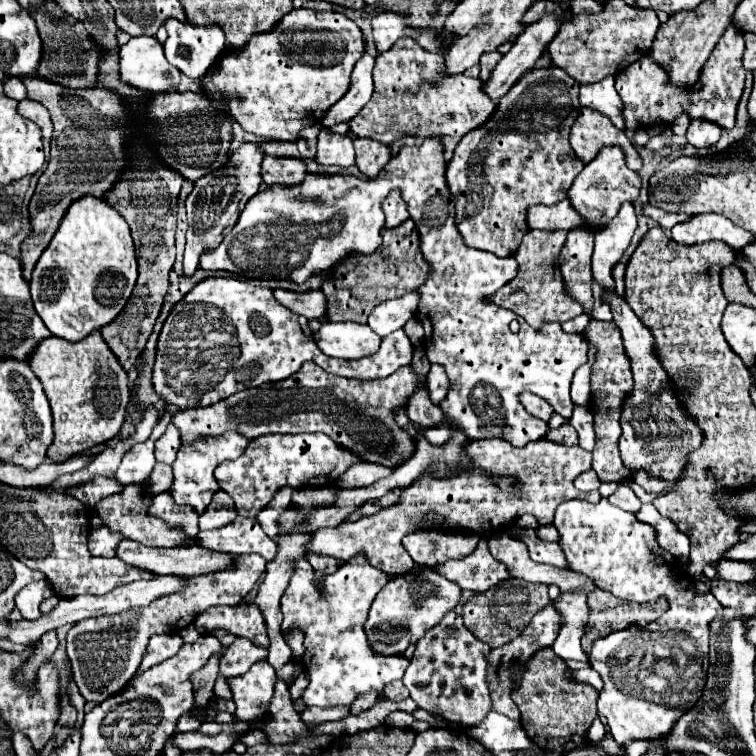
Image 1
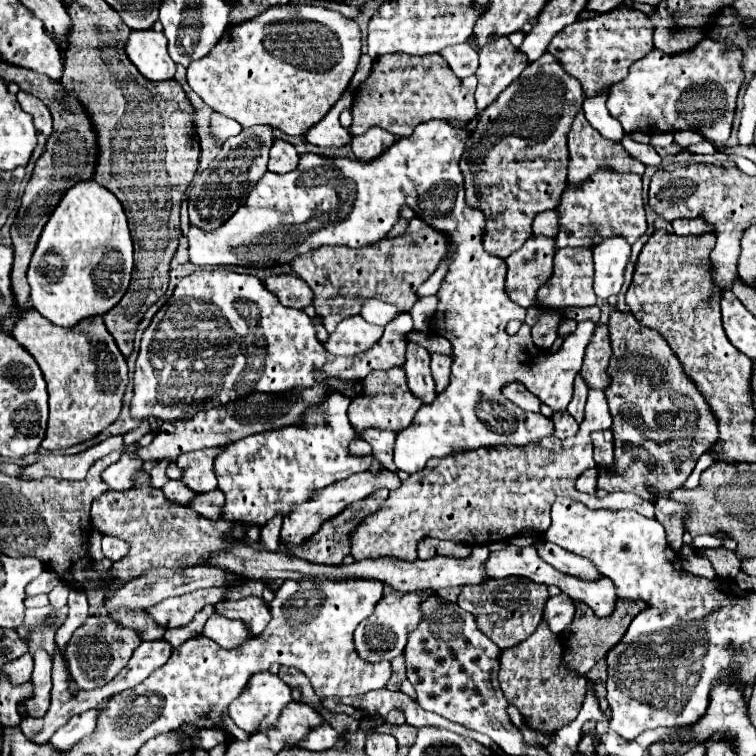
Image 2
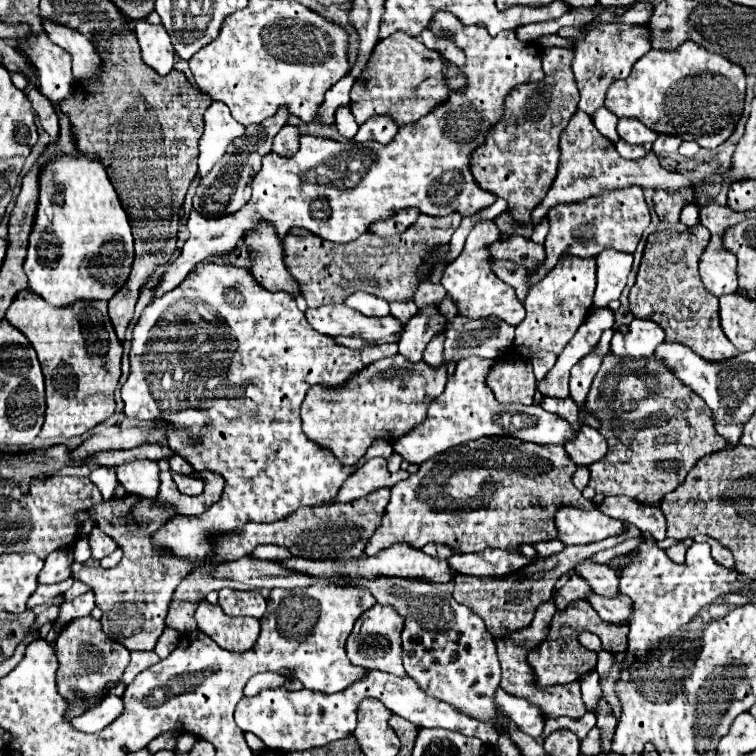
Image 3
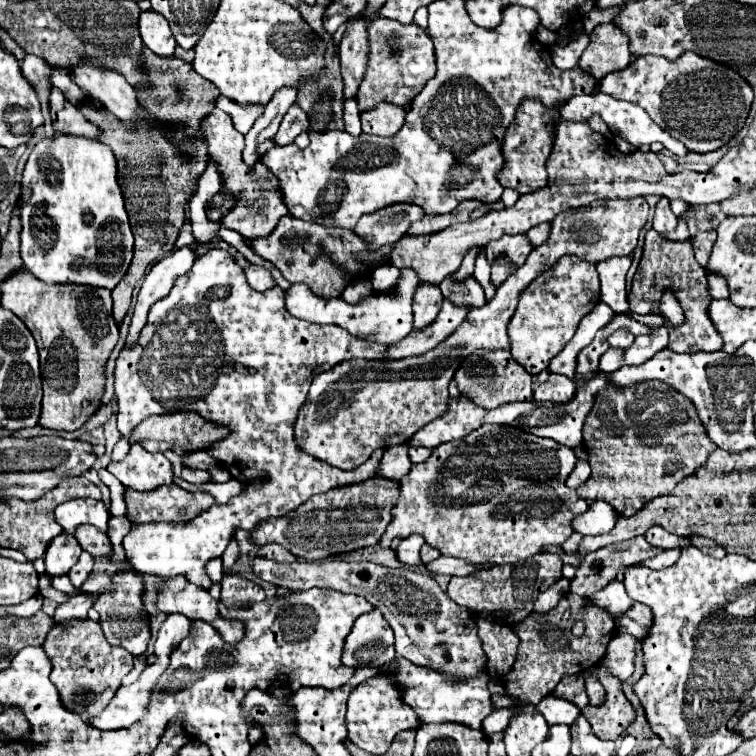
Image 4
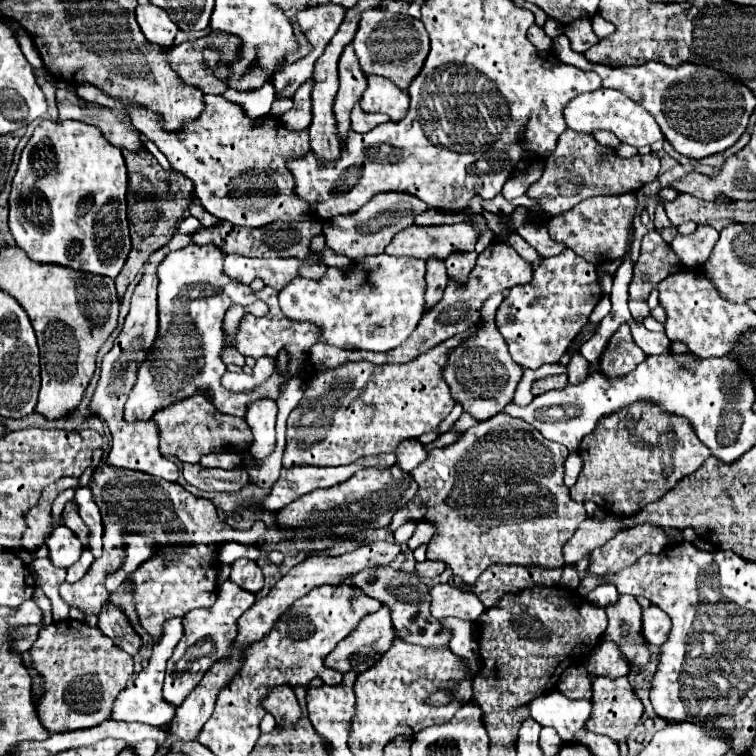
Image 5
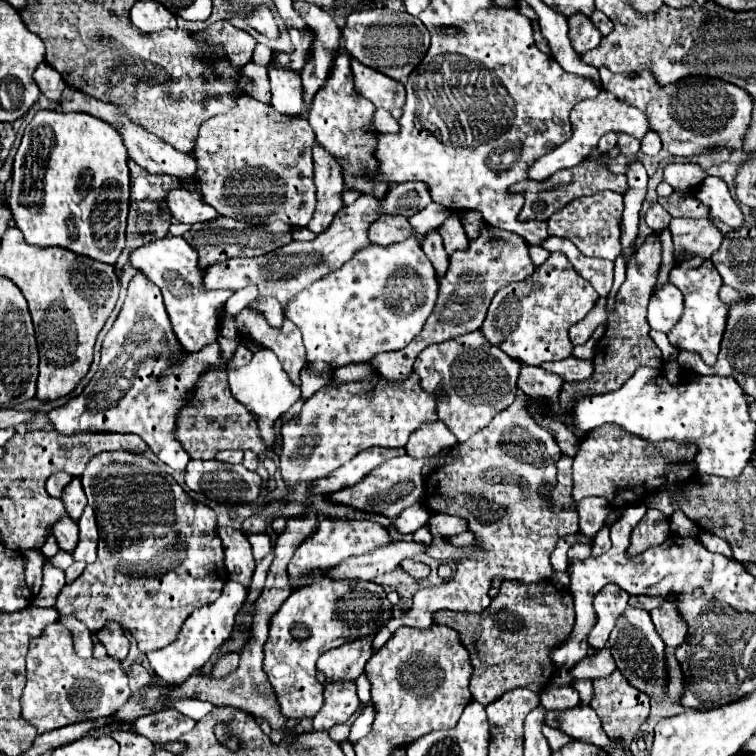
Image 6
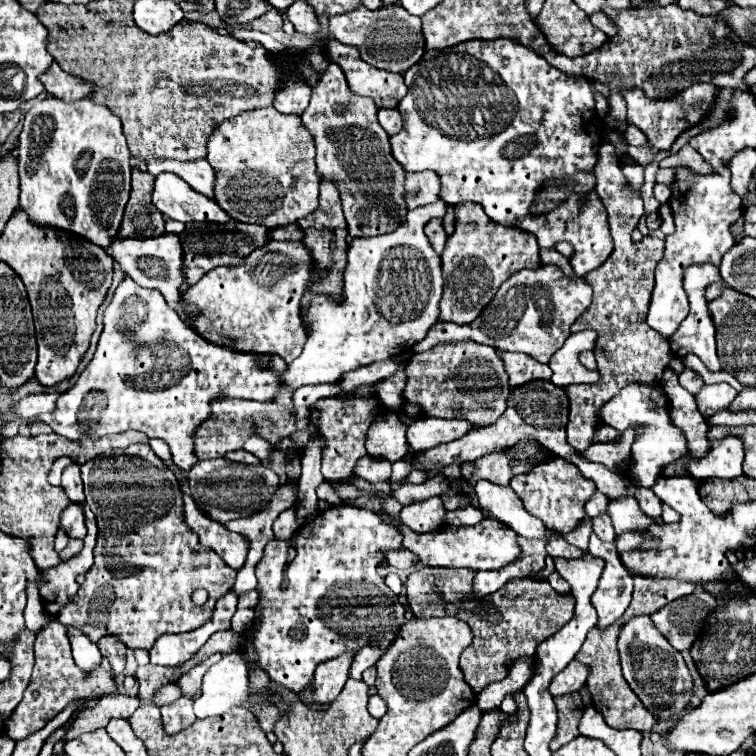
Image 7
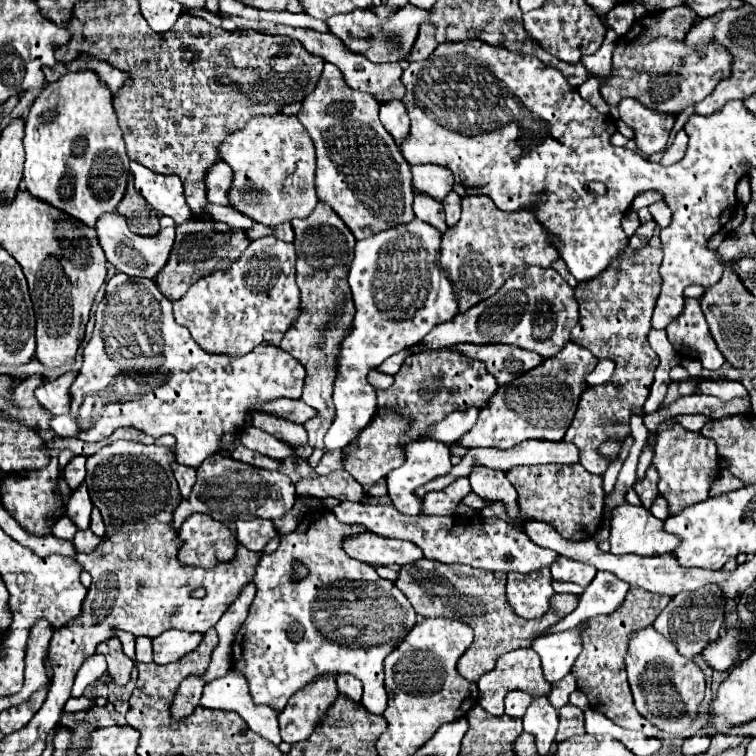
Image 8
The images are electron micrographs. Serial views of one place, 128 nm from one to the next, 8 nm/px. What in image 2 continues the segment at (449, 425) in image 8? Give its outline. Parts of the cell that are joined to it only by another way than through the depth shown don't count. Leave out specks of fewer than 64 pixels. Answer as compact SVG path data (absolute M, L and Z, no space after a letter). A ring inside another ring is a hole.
M380 468L378 472L364 470L364 472L358 472L356 476L348 476L348 480L340 480L340 482L324 488L324 492L316 492L316 496L312 496L312 500L308 500L306 504L300 504L300 506L292 508L292 512L288 516L284 516L280 538L282 538L282 542L288 542L288 544L300 544L300 542L306 540L306 536L312 536L314 532L318 532L318 528L324 520L328 520L328 518L336 516L338 512L342 512L348 504L364 500L366 496L370 496L372 492L376 492L380 488L396 490L400 484L402 484L402 480L398 478L398 474L388 470L388 468Z

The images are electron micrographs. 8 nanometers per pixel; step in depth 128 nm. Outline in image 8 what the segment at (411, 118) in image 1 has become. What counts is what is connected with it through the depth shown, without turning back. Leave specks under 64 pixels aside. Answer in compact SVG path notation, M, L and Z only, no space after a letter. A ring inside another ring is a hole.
M406 4L398 14L394 14L388 20L380 20L376 18L370 10L354 10L348 14L338 14L328 18L328 26L330 32L334 36L338 36L344 46L354 52L354 54L362 54L366 56L370 62L404 62L404 56L410 52L414 40L416 40L416 32L418 26L430 18L430 10L420 10L414 8L412 4Z

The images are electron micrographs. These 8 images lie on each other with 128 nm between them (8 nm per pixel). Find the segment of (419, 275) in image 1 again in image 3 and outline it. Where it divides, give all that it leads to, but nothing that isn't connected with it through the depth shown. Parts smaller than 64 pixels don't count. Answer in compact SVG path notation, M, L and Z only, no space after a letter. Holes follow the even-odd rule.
M452 212L444 218L420 214L416 224L412 224L412 228L408 228L400 236L380 238L374 234L362 234L360 238L346 244L322 240L306 228L292 228L282 238L284 264L290 276L298 282L308 306L342 304L344 296L350 296L356 290L372 292L386 302L410 300L412 288L416 288L416 276L412 276L412 264L416 264L416 256L420 256L420 252L424 252L428 244L450 242L450 236L454 232L452 226L456 226L456 222L460 220L462 214L458 212Z

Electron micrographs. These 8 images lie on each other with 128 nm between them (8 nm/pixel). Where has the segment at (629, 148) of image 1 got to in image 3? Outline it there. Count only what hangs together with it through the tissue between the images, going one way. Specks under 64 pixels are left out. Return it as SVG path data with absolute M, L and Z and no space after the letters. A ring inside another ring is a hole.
M576 112L568 126L564 128L562 136L560 136L560 162L558 162L558 174L554 178L552 188L548 190L548 194L544 196L544 200L532 210L530 220L532 226L540 224L542 218L548 216L548 210L554 208L556 204L572 204L572 202L580 202L586 200L590 196L600 196L602 192L612 192L612 190L620 190L620 188L630 188L630 186L640 186L642 190L650 188L650 190L666 190L666 192L678 192L684 188L690 188L694 194L704 192L706 200L714 200L718 196L718 192L724 186L724 178L722 176L712 176L710 180L704 180L702 184L694 184L692 180L688 180L684 174L678 172L670 172L666 170L654 152L648 152L644 158L640 160L626 160L622 158L616 148L614 142L610 142L608 138L604 138L592 118L584 112Z

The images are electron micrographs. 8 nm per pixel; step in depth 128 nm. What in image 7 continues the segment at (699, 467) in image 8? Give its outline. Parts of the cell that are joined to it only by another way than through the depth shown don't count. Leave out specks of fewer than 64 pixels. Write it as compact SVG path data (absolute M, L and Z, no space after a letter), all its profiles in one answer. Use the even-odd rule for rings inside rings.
M666 366L664 376L662 376L662 388L672 404L672 412L670 412L670 420L676 428L680 428L686 436L688 442L688 454L682 456L680 460L664 466L660 470L660 474L664 478L668 476L686 476L692 478L686 470L686 464L690 460L700 460L708 454L710 450L710 442L706 438L706 430L708 424L704 420L704 416L698 410L698 404L694 400L694 396L690 392L686 392L680 384L678 384L678 376L672 372L670 366Z

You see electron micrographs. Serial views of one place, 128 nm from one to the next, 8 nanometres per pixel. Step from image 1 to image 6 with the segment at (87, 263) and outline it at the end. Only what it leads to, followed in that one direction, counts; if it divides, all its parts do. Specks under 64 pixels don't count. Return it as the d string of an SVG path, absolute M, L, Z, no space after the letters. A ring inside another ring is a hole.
M38 110L22 134L20 148L14 156L10 210L16 226L24 238L36 246L62 246L76 254L92 256L94 260L116 264L118 254L124 250L124 230L128 216L130 196L130 170L124 142L114 126L84 114L84 112L58 112Z

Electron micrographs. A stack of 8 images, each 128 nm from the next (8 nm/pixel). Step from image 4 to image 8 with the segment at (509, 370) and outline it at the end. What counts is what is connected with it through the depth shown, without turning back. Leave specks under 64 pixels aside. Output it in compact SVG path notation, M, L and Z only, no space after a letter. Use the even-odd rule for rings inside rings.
M424 350L408 356L394 374L394 384L388 390L376 390L378 406L372 422L360 432L356 442L342 450L344 470L358 484L374 486L390 470L402 466L410 440L426 438L434 424L454 410L468 406L484 408L496 388L498 382L480 360L468 360L450 350Z

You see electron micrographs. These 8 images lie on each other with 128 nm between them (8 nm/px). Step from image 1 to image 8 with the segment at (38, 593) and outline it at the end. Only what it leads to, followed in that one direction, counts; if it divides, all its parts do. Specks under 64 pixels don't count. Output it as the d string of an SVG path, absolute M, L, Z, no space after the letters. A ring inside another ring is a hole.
M82 484L78 490L72 492L70 502L66 506L66 516L72 518L74 524L80 530L86 530L90 526L90 512L92 512L92 508L94 508L94 504L90 500L88 488L86 488L86 484Z

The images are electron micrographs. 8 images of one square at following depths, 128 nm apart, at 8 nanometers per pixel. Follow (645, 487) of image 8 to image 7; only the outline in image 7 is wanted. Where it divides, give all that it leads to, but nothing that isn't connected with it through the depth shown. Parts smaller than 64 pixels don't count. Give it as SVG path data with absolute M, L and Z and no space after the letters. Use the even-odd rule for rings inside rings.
M638 490L636 498L638 498L640 508L644 510L644 514L652 516L658 522L660 514L662 514L662 502L660 502L660 498L652 490Z

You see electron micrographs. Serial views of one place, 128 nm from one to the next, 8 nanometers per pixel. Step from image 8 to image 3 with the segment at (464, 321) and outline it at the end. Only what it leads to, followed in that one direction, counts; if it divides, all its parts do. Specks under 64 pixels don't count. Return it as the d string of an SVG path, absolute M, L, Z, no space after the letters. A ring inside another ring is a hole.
M576 256L560 258L556 268L552 268L552 272L544 280L540 280L540 284L536 284L536 288L530 288L530 292L528 292L528 296L524 300L526 318L516 326L514 352L518 356L522 356L524 360L534 358L542 350L560 354L564 350L564 346L572 340L572 336L578 330L578 326L586 320L588 312L592 310L594 290L596 290L596 262L594 262L594 258L576 258Z

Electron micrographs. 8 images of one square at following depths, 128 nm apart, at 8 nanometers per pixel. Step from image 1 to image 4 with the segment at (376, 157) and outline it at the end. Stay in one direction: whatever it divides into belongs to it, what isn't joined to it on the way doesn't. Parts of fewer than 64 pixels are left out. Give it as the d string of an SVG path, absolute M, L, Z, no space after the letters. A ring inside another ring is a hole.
M382 102L376 104L372 110L362 112L362 130L366 134L378 134L378 136L392 136L396 134L404 124L406 110L402 106Z

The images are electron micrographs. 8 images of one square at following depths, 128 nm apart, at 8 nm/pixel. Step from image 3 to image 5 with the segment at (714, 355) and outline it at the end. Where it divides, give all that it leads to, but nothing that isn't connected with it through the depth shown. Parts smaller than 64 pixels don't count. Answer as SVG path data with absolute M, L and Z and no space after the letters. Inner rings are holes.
M650 230L642 240L640 258L634 264L634 278L630 282L630 312L632 318L642 324L642 320L648 316L648 294L652 286L664 276L678 272L680 260L676 260L676 254L668 248L668 244L662 240L662 236L656 230Z

